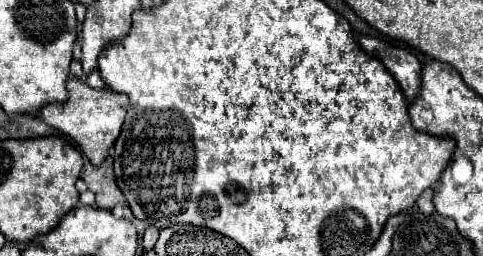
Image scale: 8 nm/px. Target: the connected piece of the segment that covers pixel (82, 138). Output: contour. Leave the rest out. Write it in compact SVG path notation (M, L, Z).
M78 79L68 81L68 95L70 97L64 107L44 107L40 115L50 127L70 135L80 145L80 149L90 159L90 163L98 167L104 163L104 159L108 157L110 149L114 147L120 135L124 115L128 109L128 95L114 93L110 89L92 89Z

